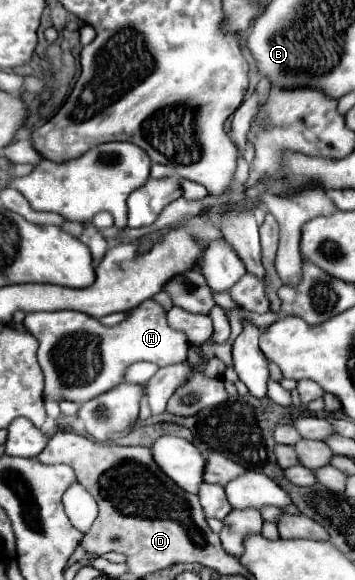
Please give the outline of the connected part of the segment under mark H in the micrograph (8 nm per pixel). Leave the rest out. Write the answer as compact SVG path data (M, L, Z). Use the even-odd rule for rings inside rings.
M148 299L140 303L136 309L128 311L126 319L118 325L102 325L98 319L80 313L80 311L54 311L54 313L28 313L24 319L24 327L28 329L30 335L38 339L38 363L44 371L44 395L60 401L76 401L76 403L86 403L92 397L98 397L116 385L124 381L124 373L132 363L138 361L152 361L158 367L168 367L176 365L180 361L186 361L188 355L188 339L182 331L172 329L166 319L166 309L156 303L154 299Z

